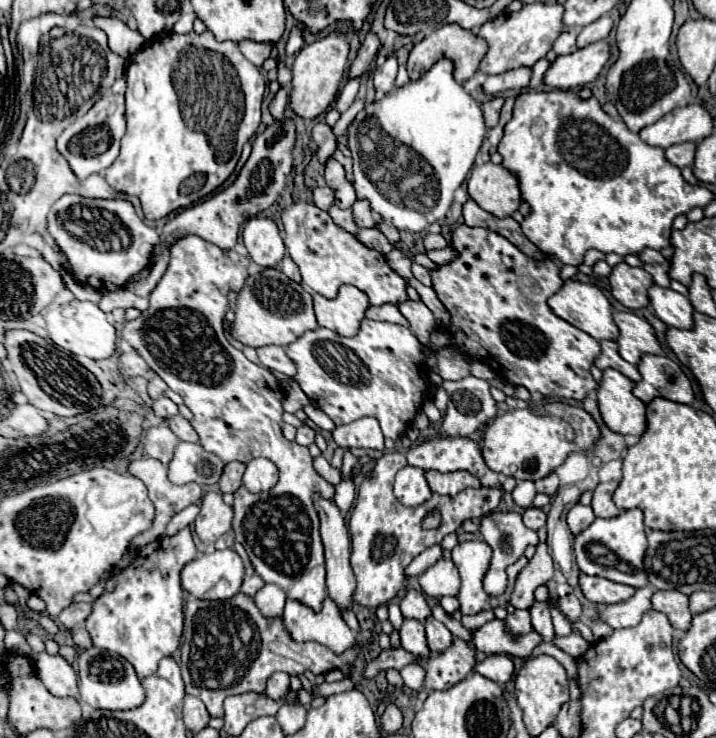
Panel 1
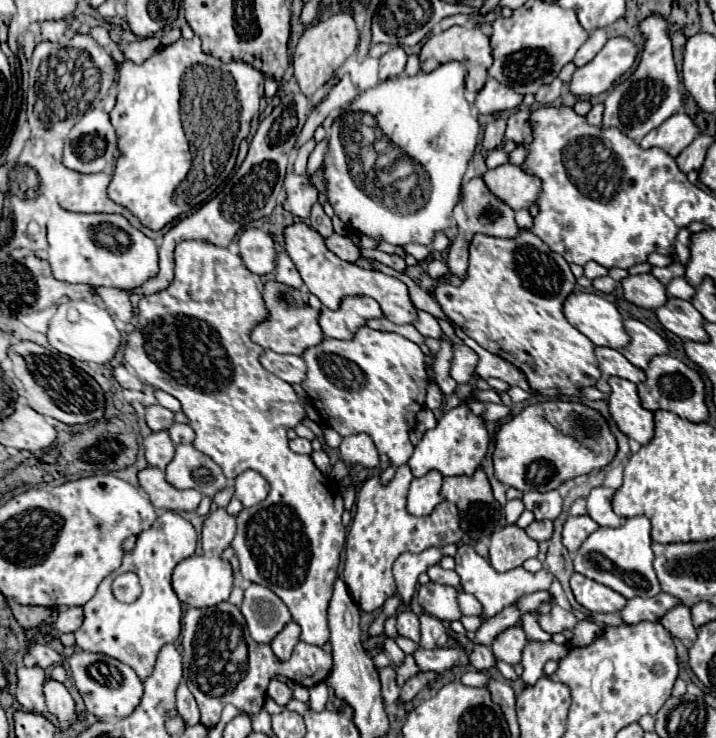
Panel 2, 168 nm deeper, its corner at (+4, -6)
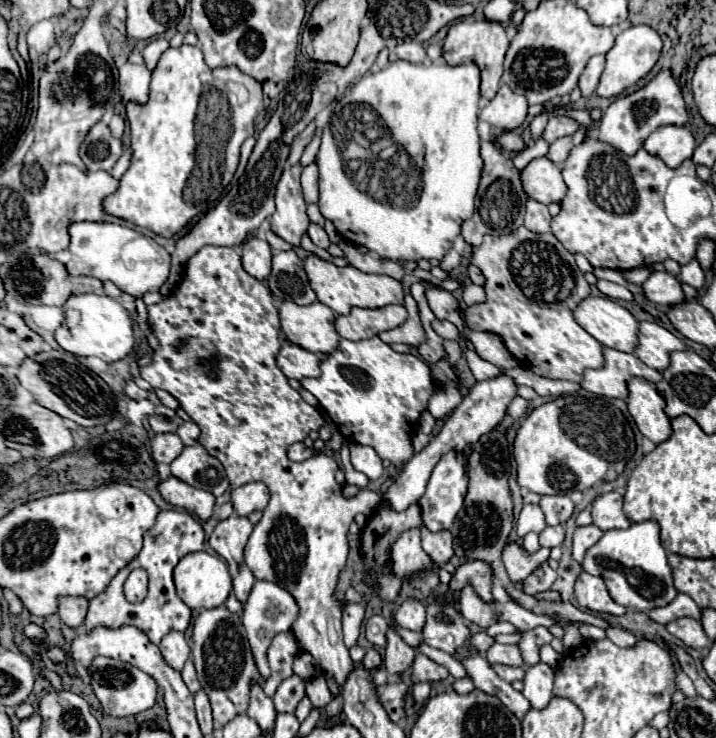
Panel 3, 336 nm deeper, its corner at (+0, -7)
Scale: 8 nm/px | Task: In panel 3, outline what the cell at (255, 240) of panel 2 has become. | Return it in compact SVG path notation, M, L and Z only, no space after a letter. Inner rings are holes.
M252 237L242 245L244 271L260 281L264 281L270 275L270 259L272 259L272 251L268 241Z

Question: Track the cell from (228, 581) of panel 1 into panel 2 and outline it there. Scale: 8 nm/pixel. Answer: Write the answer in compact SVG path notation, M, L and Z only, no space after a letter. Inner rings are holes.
M190 556L182 560L172 574L172 588L178 594L180 602L194 608L210 608L228 600L234 586L234 574L230 562L224 562L218 556Z

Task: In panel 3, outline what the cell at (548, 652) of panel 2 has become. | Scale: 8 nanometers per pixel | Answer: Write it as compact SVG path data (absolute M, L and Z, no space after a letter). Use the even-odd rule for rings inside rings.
M538 663L526 669L524 677L524 697L530 701L532 709L544 709L552 699L554 669L546 663Z

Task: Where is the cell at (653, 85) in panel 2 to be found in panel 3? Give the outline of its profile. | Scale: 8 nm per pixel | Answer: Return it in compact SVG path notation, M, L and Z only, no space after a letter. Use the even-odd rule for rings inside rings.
M662 69L656 79L652 79L648 85L642 89L626 95L626 97L616 97L612 105L604 111L602 121L598 125L598 139L616 147L624 155L634 155L644 141L648 139L650 133L654 133L658 127L664 125L686 125L688 123L688 113L686 113L686 103L682 99L680 87L672 79L672 73L668 69Z

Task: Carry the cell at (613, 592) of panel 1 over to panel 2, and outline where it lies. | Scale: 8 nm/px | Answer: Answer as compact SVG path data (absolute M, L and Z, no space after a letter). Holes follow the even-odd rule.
M572 574L570 586L578 604L590 612L618 612L628 602L622 594L616 594L612 588L588 580L582 574Z

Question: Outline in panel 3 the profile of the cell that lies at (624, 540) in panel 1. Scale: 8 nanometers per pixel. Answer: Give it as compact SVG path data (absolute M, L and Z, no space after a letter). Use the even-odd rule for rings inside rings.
M656 521L632 523L628 529L612 529L606 531L604 537L586 551L582 569L590 575L598 575L604 579L608 595L634 611L650 611L656 607L668 605L676 595L672 567L668 563L666 551L660 543L660 527Z

